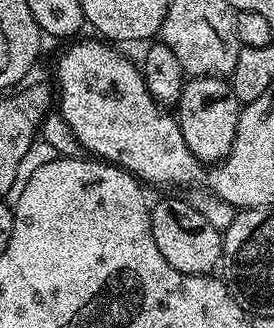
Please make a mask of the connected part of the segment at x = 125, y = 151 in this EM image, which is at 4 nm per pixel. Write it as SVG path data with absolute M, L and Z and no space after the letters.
M92 38L65 45L68 47L61 52L60 59L56 62L54 86L58 91L58 113L69 125L79 149L87 152L93 159L119 166L149 187L188 186L191 182L198 181L202 163L192 155L190 148L186 148L186 140L182 140L180 125L176 123L175 117L165 107L158 106L150 96L139 65L135 61L132 63L126 55L119 54L115 45Z

